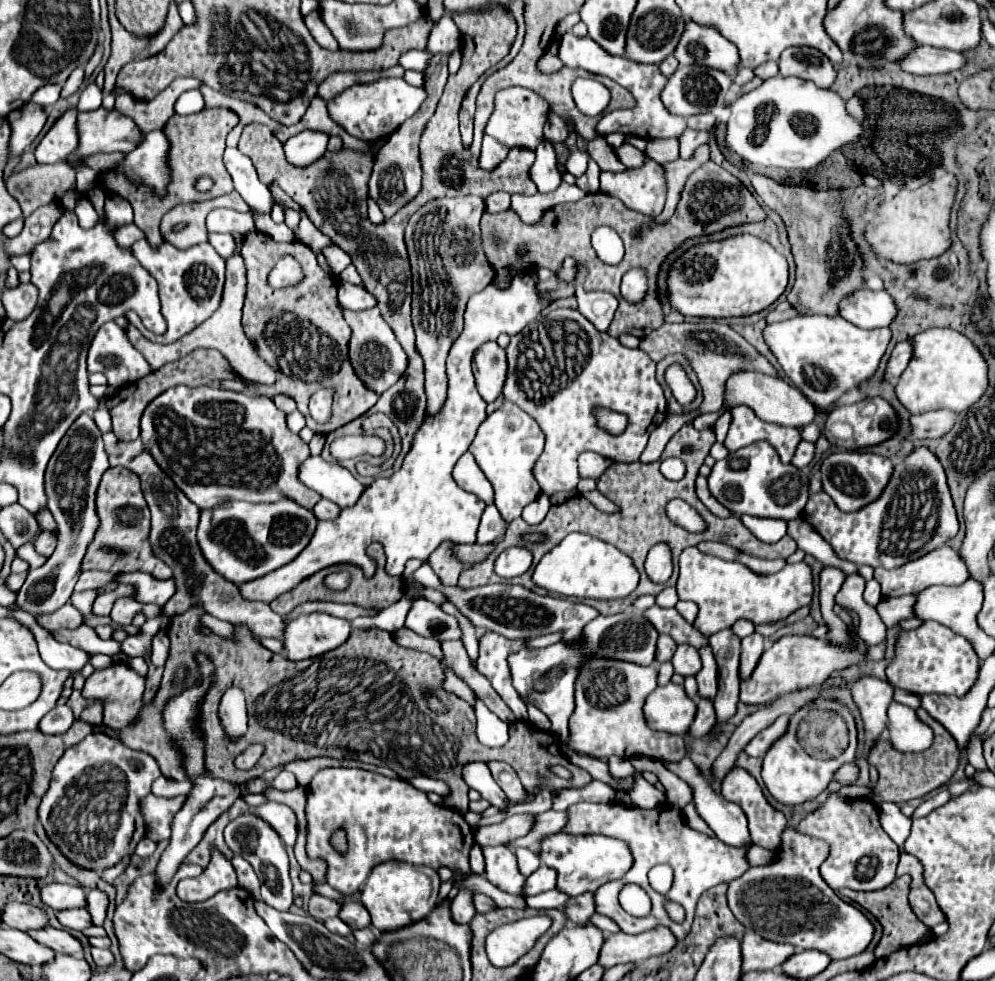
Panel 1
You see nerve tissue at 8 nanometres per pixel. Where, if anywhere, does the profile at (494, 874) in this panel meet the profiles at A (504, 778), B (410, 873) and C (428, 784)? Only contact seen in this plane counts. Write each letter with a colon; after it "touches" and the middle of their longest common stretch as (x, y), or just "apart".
A: apart
B: apart
C: apart

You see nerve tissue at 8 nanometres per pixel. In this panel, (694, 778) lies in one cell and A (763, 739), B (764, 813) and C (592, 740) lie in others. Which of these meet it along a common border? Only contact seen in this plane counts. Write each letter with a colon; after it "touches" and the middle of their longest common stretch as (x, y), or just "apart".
A: apart
B: touches (743, 812)
C: touches (677, 761)

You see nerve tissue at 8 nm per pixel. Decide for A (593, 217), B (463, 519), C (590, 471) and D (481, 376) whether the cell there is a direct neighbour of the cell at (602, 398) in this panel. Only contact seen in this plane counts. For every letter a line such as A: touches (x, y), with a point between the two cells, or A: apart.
A: touches (611, 336)
B: touches (530, 322)
C: touches (593, 452)
D: touches (506, 372)

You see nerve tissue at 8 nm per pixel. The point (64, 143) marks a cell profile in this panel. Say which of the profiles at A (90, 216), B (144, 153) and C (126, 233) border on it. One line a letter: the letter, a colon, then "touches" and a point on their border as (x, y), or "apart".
A: apart
B: apart
C: apart

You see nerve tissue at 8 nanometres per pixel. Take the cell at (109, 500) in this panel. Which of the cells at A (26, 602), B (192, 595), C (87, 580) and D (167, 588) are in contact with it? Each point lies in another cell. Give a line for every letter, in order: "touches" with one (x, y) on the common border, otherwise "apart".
A: touches (97, 518)
B: touches (150, 516)
C: touches (99, 570)
D: touches (145, 572)

